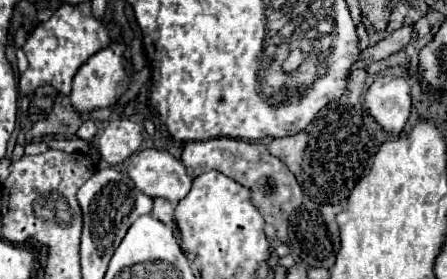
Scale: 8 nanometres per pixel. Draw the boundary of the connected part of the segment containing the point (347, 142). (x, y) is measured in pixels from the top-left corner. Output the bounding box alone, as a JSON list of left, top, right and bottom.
[269,69,389,207]

